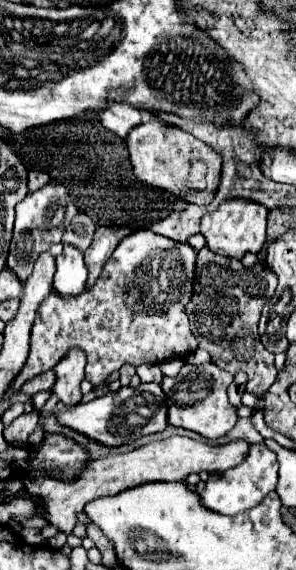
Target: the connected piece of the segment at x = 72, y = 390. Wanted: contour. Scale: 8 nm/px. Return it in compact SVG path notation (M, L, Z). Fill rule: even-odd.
M72 348L60 360L60 364L54 366L56 384L54 384L52 392L60 398L60 402L70 404L70 406L80 402L80 398L82 398L80 382L84 380L84 366L86 366L86 354L82 354L80 348Z

